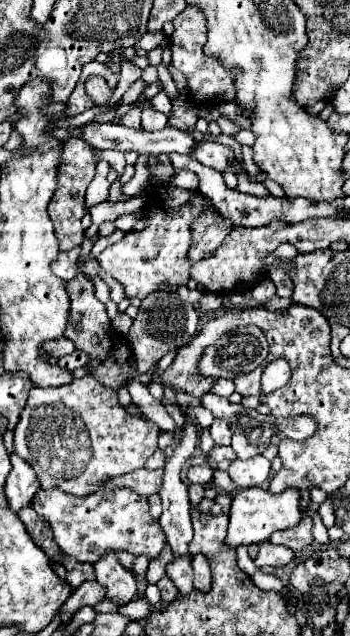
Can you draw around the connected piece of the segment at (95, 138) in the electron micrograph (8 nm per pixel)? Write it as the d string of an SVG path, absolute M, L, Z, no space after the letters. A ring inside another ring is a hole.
M91 122L91 124L83 124L81 128L81 136L85 142L89 142L93 148L101 148L101 150L119 150L119 152L127 152L127 150L135 150L137 154L151 154L151 156L159 156L159 154L167 154L167 152L179 152L179 154L189 154L195 146L195 140L177 128L167 126L165 130L159 132L145 132L145 130L135 130L135 128L127 128L119 122Z

